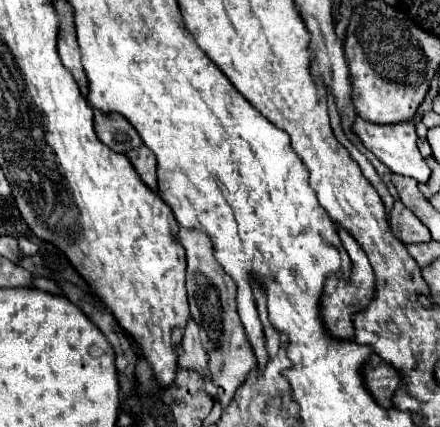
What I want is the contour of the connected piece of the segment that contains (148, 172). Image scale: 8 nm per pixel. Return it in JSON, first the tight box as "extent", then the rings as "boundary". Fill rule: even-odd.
{"extent":[126,147,158,191],"boundary":[[[138,147],[138,149],[132,149],[126,153],[128,159],[132,161],[134,169],[138,171],[138,175],[142,177],[142,181],[152,189],[152,191],[158,191],[158,179],[156,179],[156,155],[146,147]]]}

